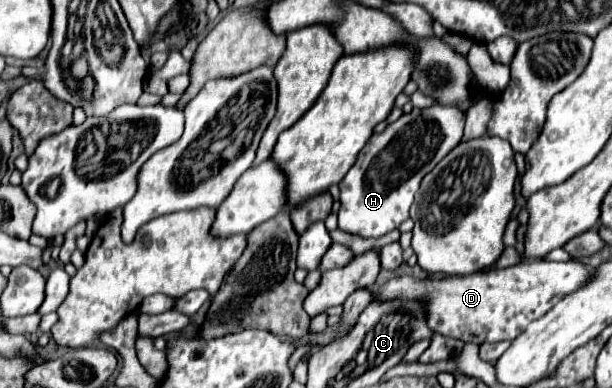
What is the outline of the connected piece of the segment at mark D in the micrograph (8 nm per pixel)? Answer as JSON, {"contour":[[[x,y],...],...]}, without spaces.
{"contour":[[[525,260],[509,268],[493,268],[489,272],[477,272],[471,276],[453,276],[453,278],[391,278],[375,300],[393,300],[393,298],[421,298],[427,302],[427,322],[433,332],[443,336],[453,336],[463,342],[499,342],[517,338],[525,326],[551,310],[553,298],[563,298],[587,276],[595,272],[579,260],[569,262],[549,262],[549,260]]]}

